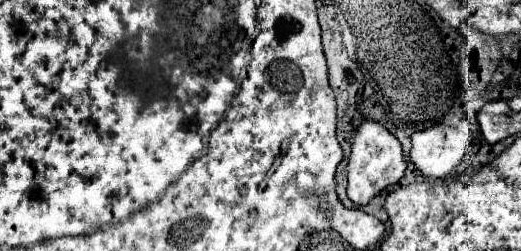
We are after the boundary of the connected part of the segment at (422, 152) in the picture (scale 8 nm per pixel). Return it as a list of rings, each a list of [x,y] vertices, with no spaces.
[[[447,124],[417,130],[411,140],[411,162],[431,178],[447,178],[453,174],[469,146],[469,134]]]

